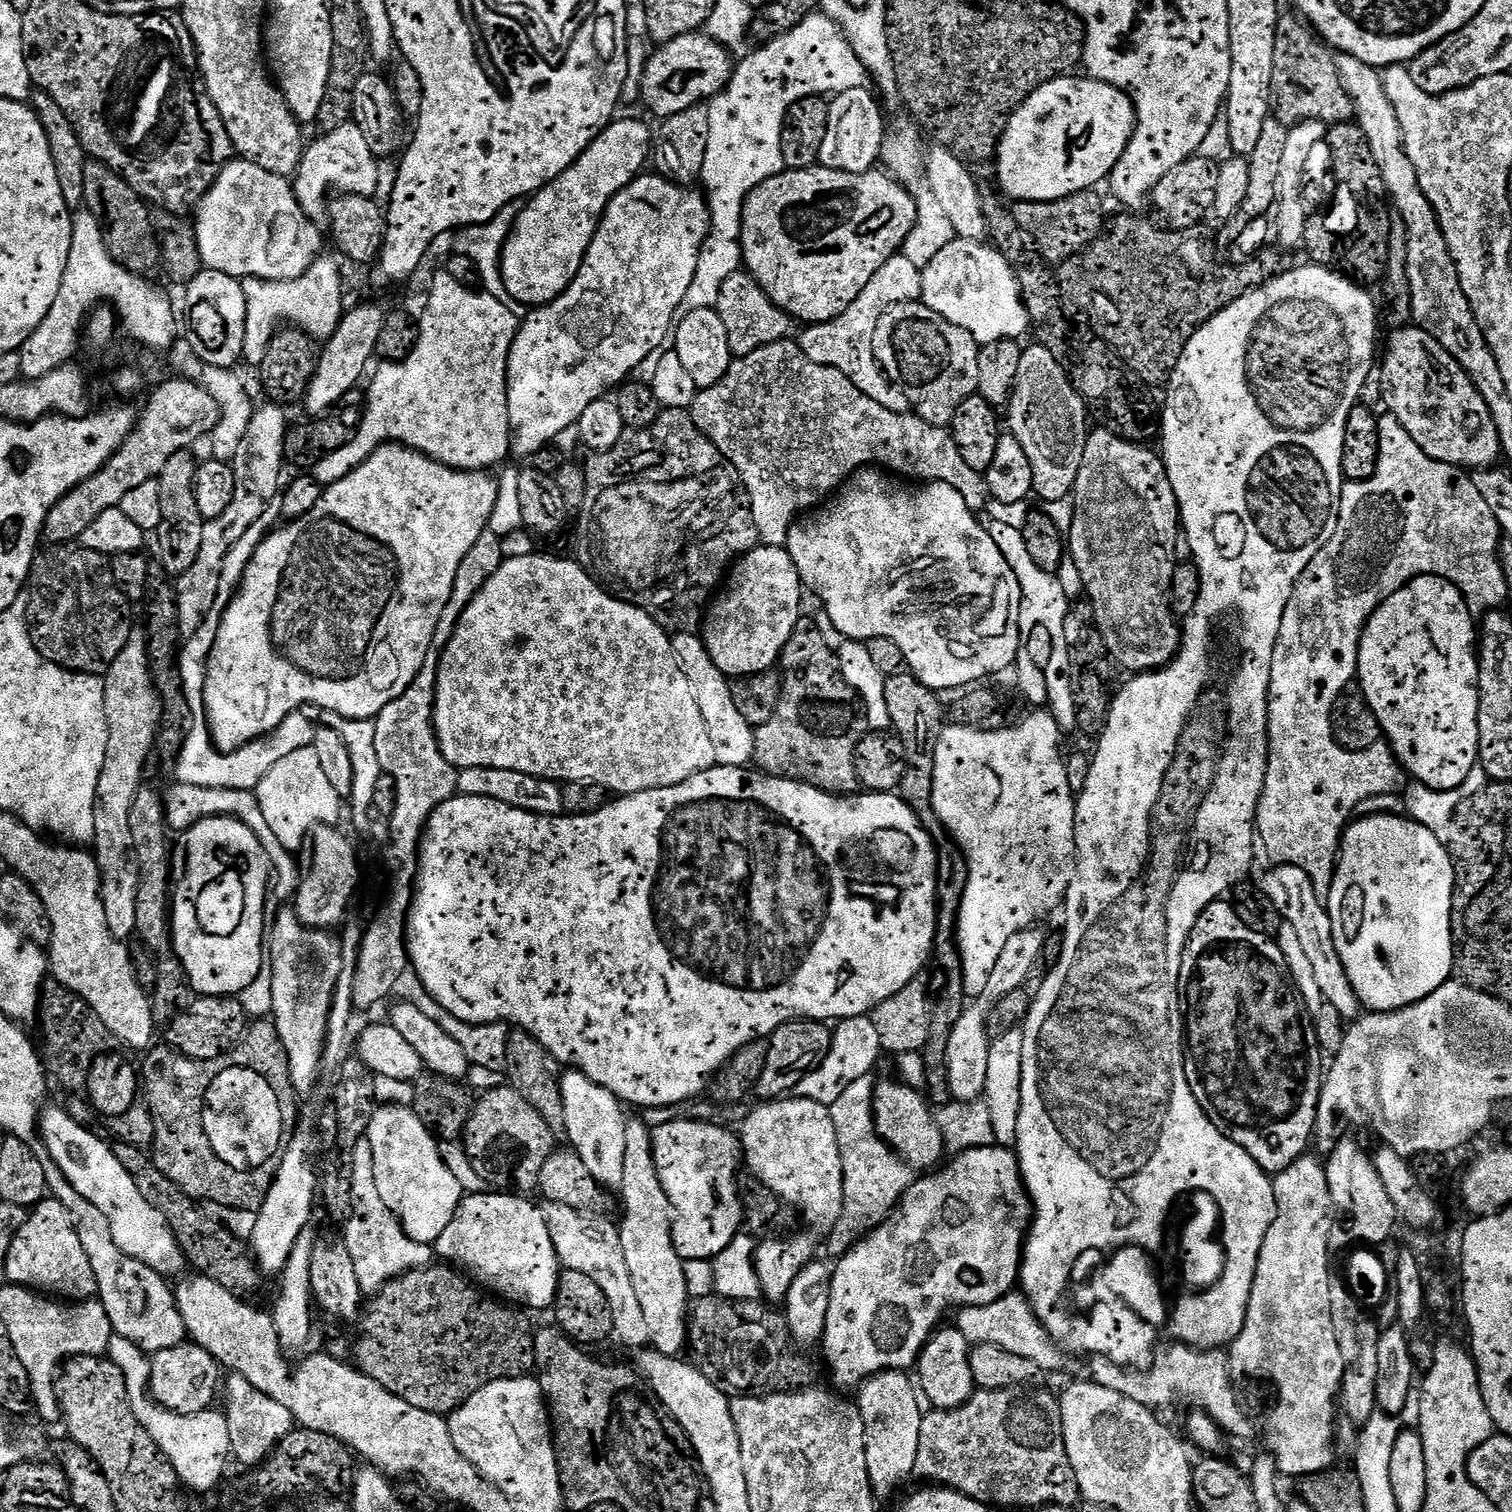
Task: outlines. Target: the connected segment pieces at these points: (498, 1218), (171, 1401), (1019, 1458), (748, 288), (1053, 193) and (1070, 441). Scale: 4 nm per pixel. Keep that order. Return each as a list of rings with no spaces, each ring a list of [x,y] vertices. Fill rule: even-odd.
[[[500,1190],[465,1195],[456,1208],[450,1226],[446,1226],[446,1230],[442,1230],[442,1234],[437,1238],[434,1252],[441,1261],[455,1266],[465,1277],[475,1281],[481,1289],[495,1294],[509,1305],[519,1306],[521,1309],[551,1309],[556,1303],[556,1284],[560,1280],[562,1267],[556,1256],[556,1248],[551,1241],[544,1213],[539,1207],[536,1209],[528,1198],[505,1194]]]
[[[185,1342],[178,1346],[170,1346],[161,1352],[153,1352],[150,1356],[150,1371],[148,1373],[148,1388],[150,1395],[157,1404],[166,1410],[178,1414],[198,1414],[209,1411],[212,1404],[217,1403],[218,1393],[222,1388],[222,1369],[202,1346]]]
[[[1021,1386],[1019,1388],[1003,1388],[1002,1390],[986,1390],[985,1388],[973,1392],[972,1397],[961,1408],[947,1410],[932,1410],[926,1418],[921,1419],[918,1430],[918,1456],[914,1458],[914,1473],[921,1476],[924,1482],[931,1482],[936,1486],[952,1489],[953,1492],[961,1492],[969,1496],[971,1500],[977,1500],[983,1504],[996,1508],[1040,1508],[1043,1504],[1057,1504],[1060,1508],[1068,1508],[1079,1505],[1082,1497],[1080,1487],[1076,1481],[1074,1470],[1070,1466],[1070,1458],[1066,1454],[1066,1442],[1062,1430],[1062,1410],[1060,1401],[1055,1395],[1051,1396],[1041,1386]]]
[[[736,271],[722,282],[715,309],[722,318],[722,326],[726,326],[726,342],[730,342],[733,357],[745,356],[789,335],[789,316],[764,293],[762,286],[758,286],[756,279],[747,271]]]
[[[1065,74],[1038,86],[1022,102],[1022,106],[1008,120],[1000,146],[996,150],[996,180],[1000,188],[1009,196],[1009,201],[1050,202],[1073,196],[1079,192],[1095,189],[1111,177],[1118,158],[1132,141],[1132,131],[1136,129],[1136,111],[1132,99],[1122,90],[1087,75]]]
[[[1036,342],[1033,345],[1033,348],[1025,347],[1020,354],[1014,390],[1006,405],[1006,413],[1008,412],[1006,428],[1018,442],[1018,446],[1022,446],[1026,458],[1029,459],[1033,493],[1037,497],[1040,495],[1044,500],[1067,501],[1071,497],[1072,486],[1078,476],[1084,442],[1090,431],[1090,417],[1084,400],[1074,390],[1072,377],[1058,362],[1058,358],[1050,354],[1050,350],[1046,350],[1043,344]]]

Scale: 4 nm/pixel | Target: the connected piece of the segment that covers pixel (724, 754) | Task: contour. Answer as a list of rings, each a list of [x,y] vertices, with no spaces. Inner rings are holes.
[[[696,632],[675,633],[672,636],[672,649],[682,674],[686,674],[686,682],[690,682],[690,694],[694,694],[694,702],[702,712],[702,722],[706,724],[706,734],[710,734],[717,765],[745,767],[752,760],[756,733],[753,725],[748,724],[742,714],[738,714],[738,706],[734,706],[729,677],[718,670],[718,666],[714,666],[703,639]]]

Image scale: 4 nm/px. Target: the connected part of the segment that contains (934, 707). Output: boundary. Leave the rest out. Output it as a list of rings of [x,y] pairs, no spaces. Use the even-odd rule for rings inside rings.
[[[901,670],[896,673],[895,676],[887,677],[884,681],[884,710],[886,713],[887,723],[890,725],[891,731],[895,732],[899,736],[900,741],[903,742],[905,750],[908,753],[908,773],[902,778],[898,789],[898,795],[904,803],[910,806],[910,810],[918,818],[918,822],[924,828],[924,832],[932,843],[936,845],[938,849],[938,856],[941,861],[944,860],[950,867],[961,867],[962,856],[958,851],[955,843],[950,842],[950,837],[947,832],[944,831],[944,824],[936,817],[936,812],[932,808],[932,749],[936,747],[936,738],[940,734],[942,725],[946,720],[946,712],[940,709],[940,700],[933,689],[927,688],[924,683],[918,679],[918,677],[912,675],[907,670]]]

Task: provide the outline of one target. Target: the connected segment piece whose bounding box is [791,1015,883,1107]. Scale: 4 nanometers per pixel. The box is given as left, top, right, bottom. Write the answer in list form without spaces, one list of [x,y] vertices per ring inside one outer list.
[[[869,1015],[841,1020],[833,1029],[827,1054],[818,1067],[809,1071],[798,1086],[792,1088],[791,1095],[830,1107],[843,1092],[853,1089],[859,1083],[857,1081],[875,1066],[879,1056],[882,1056],[882,1051],[879,1035]]]

